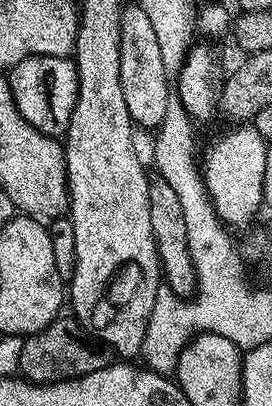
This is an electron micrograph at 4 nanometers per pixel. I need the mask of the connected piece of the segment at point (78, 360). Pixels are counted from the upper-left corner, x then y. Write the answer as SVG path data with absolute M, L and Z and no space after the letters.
M62 314L42 332L22 339L17 367L20 375L33 384L54 384L60 380L78 380L81 376L105 367L110 360L110 349L90 336L72 315Z

